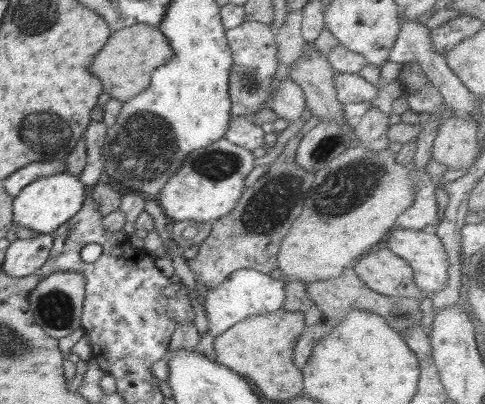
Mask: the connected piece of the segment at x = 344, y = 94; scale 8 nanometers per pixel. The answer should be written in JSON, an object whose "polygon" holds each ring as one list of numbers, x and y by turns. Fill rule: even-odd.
{"polygon":[[339,73,333,76,340,103,362,103,377,98,378,85,372,85,357,73]]}

